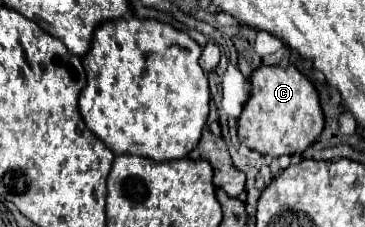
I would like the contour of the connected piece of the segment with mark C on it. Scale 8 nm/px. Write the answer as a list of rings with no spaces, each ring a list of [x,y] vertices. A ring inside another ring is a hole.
[[[260,66],[250,74],[252,92],[238,118],[238,140],[260,152],[278,158],[282,154],[302,154],[314,144],[324,128],[324,114],[314,86],[292,66]]]

